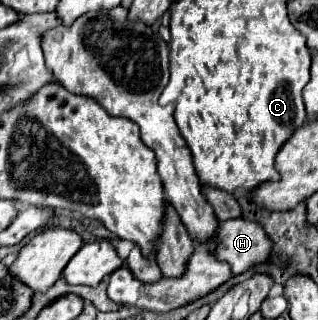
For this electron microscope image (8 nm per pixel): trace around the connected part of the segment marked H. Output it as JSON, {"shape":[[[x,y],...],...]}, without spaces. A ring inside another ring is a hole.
{"shape":[[[246,219],[220,221],[214,237],[218,243],[212,255],[226,261],[236,275],[270,257],[272,243],[258,223]]]}

